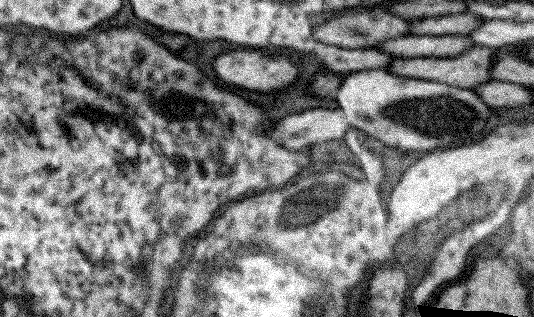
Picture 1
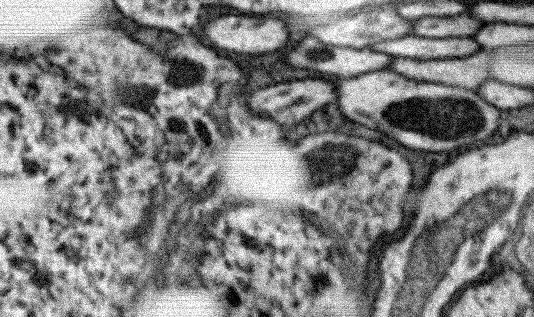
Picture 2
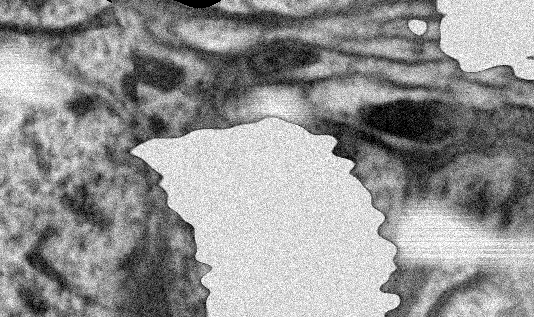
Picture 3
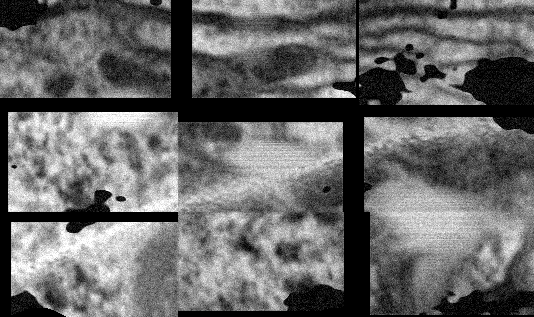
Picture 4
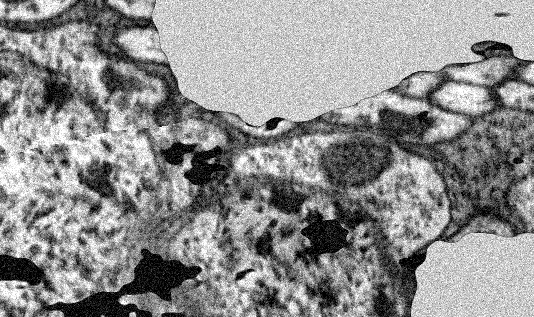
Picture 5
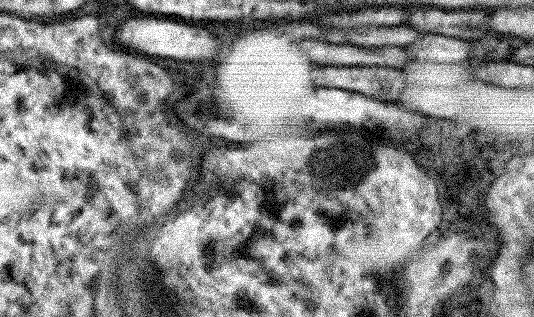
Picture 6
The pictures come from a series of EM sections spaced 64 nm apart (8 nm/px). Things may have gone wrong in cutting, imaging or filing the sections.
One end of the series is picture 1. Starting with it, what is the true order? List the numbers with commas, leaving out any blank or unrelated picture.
1, 2, 3, 4, 5, 6

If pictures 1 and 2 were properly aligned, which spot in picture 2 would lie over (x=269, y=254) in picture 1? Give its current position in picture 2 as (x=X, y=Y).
(x=272, y=221)

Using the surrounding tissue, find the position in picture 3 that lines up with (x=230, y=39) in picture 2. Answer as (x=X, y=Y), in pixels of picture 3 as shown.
(x=217, y=42)

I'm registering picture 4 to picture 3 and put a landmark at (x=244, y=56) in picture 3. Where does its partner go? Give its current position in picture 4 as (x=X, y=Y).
(x=250, y=62)

